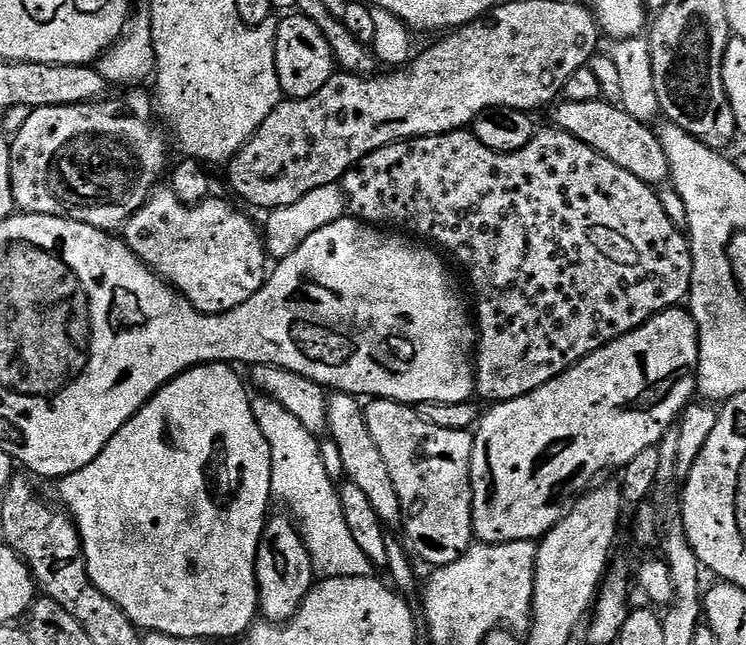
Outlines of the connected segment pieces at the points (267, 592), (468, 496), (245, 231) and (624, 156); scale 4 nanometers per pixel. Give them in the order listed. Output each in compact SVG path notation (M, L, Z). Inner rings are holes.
M287 515L274 516L265 523L256 555L256 581L260 595L259 615L269 624L286 624L295 616L308 593L312 591L314 573L312 559L299 527Z
M372 398L367 401L364 413L366 414L366 426L370 426L370 434L374 437L374 442L378 445L378 451L381 452L382 458L386 462L387 468L390 470L390 478L394 478L394 490L398 490L398 502L402 502L402 510L404 511L402 520L403 535L406 537L407 543L410 545L411 551L417 557L428 563L428 566L439 566L449 564L458 558L462 558L462 554L466 554L468 549L474 543L472 535L472 442L474 439L471 431L459 432L458 430L442 430L442 426L434 426L430 422L426 422L421 418L419 411L411 404L399 404L397 400L382 400Z
M153 191L148 201L123 225L122 239L129 250L151 272L186 297L199 312L229 312L254 298L270 272L270 257L261 229L255 228L250 217L243 216L234 205L224 200L209 198L200 204L190 205L183 204L171 191L160 191Z
M603 98L594 102L574 102L565 99L564 104L557 103L552 112L551 123L566 134L574 134L586 146L598 150L610 162L622 166L630 174L634 174L642 182L653 186L664 186L669 183L672 175L670 162L666 158L666 150L662 150L659 135L647 124L638 122L628 113L628 109L616 102L609 102Z

